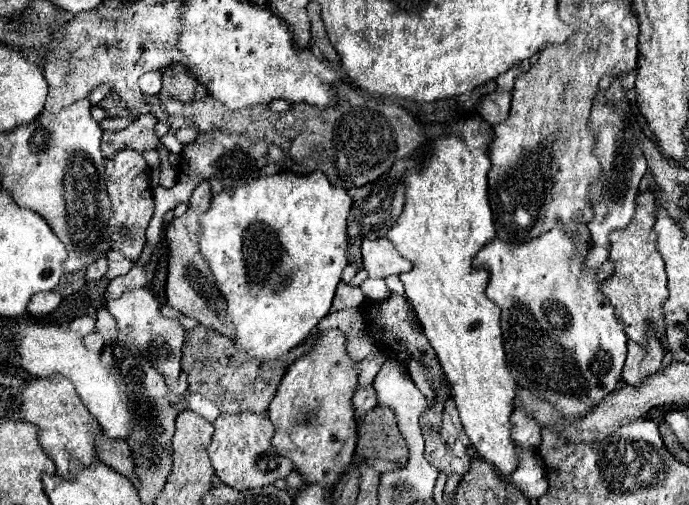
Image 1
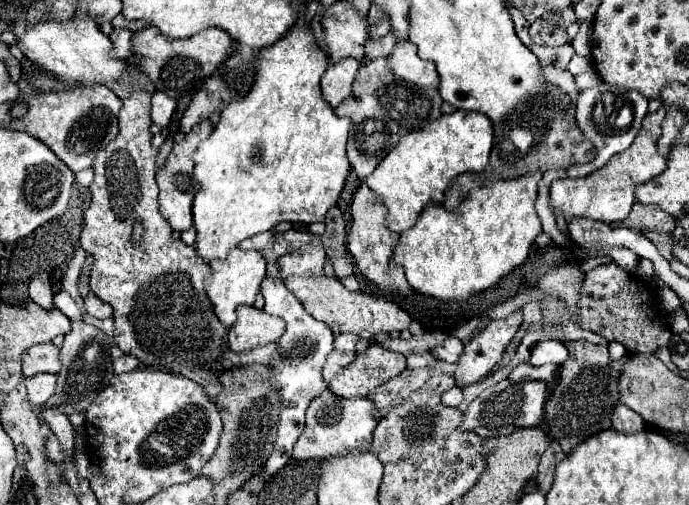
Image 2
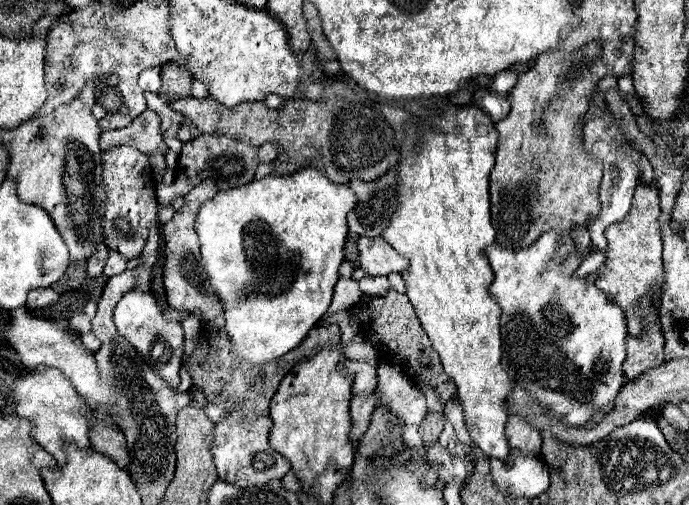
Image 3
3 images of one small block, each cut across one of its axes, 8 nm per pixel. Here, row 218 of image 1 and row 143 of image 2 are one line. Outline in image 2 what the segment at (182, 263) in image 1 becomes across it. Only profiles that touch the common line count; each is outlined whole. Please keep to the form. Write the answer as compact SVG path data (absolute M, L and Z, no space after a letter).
M204 120L204 122L198 122L198 126L194 126L190 130L190 134L184 136L184 140L180 142L174 142L172 146L172 152L168 154L164 166L158 170L156 174L156 182L158 182L158 188L160 188L160 194L158 194L158 200L160 200L160 212L162 216L170 222L170 226L178 232L182 230L188 230L192 226L192 200L194 200L194 194L196 194L196 184L194 184L194 176L192 176L192 168L194 168L194 160L192 160L192 154L196 152L198 148L198 142L202 142L204 138L208 138L212 132L212 124L210 120Z

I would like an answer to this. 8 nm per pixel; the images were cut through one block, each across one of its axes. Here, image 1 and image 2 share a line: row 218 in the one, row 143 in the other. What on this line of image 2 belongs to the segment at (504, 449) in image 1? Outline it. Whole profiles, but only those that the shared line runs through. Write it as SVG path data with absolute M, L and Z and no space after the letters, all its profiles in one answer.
M470 110L442 114L422 130L404 134L398 146L394 146L366 178L366 184L388 208L388 228L398 234L408 230L428 204L444 200L444 192L456 176L464 172L482 172L488 166L492 140L490 118Z

